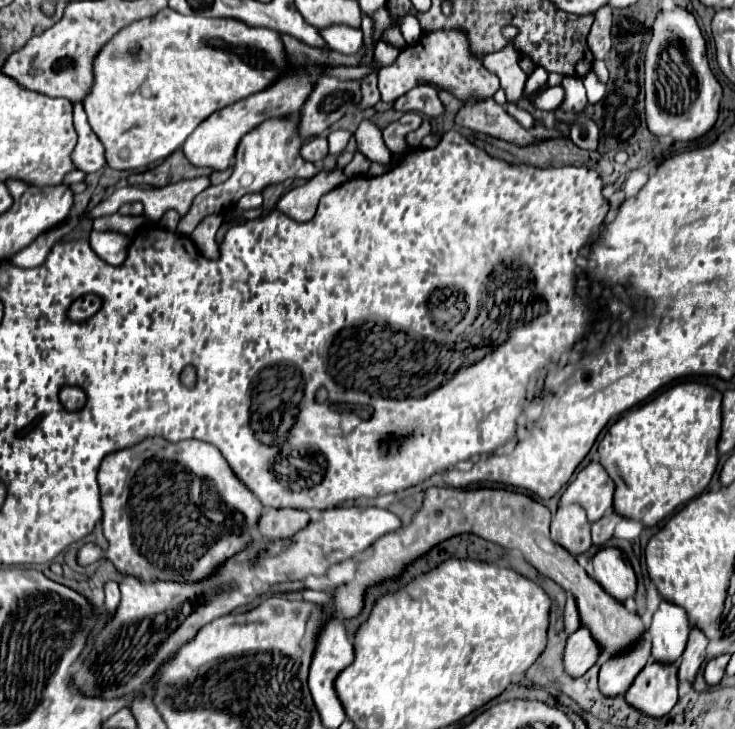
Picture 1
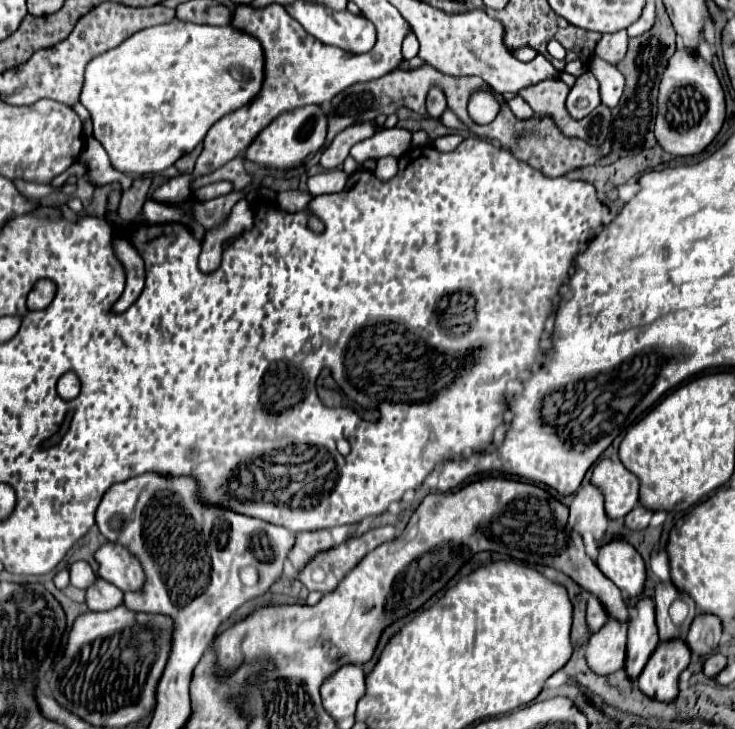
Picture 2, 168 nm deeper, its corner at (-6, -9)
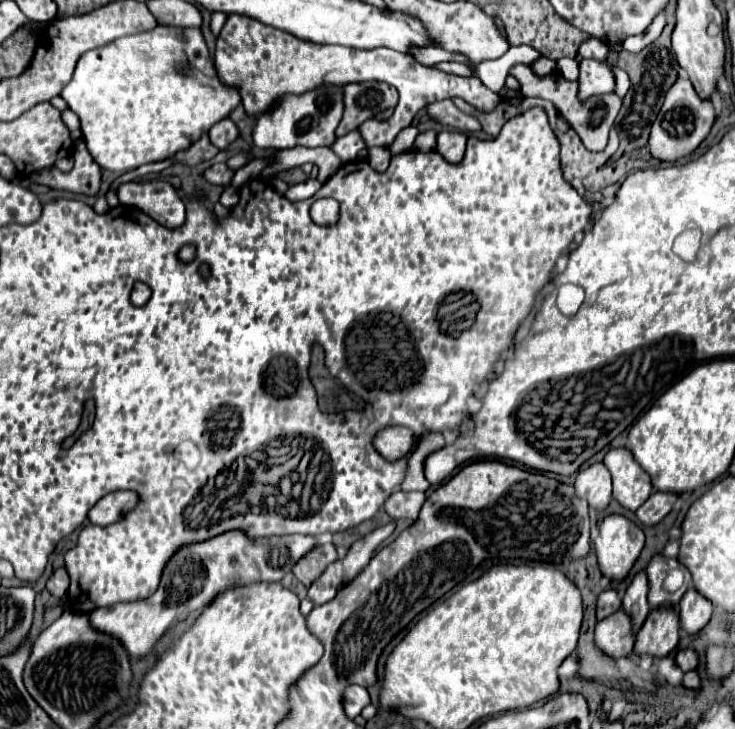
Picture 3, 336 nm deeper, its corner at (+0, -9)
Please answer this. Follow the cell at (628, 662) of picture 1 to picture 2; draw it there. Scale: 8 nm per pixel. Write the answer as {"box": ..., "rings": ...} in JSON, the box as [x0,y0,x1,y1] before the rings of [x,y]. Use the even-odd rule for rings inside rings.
{"box":[626,597,660,679],"rings":[[[642,597],[636,605],[636,615],[628,617],[628,653],[626,653],[626,673],[630,679],[638,679],[648,657],[656,649],[660,637],[654,623],[654,601]]]}

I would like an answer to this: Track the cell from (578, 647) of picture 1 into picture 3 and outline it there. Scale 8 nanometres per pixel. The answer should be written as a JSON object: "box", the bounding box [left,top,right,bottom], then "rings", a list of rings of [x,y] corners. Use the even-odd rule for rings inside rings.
{"box":[594,609,634,659],"rings":[[[620,609],[618,613],[602,619],[596,623],[594,633],[596,647],[604,651],[612,659],[626,657],[634,647],[634,635],[632,635],[632,623],[628,615]]]}

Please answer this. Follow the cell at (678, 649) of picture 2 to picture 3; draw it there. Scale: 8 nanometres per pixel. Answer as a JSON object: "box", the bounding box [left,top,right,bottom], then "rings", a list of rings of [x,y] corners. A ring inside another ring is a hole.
{"box":[634,609,678,657],"rings":[[[658,609],[658,613],[650,613],[646,623],[642,625],[642,629],[636,635],[636,645],[634,645],[634,653],[636,655],[650,655],[650,657],[666,657],[670,655],[678,645],[678,615],[674,609]]]}

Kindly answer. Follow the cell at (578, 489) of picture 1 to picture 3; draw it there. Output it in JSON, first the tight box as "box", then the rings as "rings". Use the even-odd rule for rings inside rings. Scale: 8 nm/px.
{"box":[602,447,652,511],"rings":[[[624,447],[610,449],[602,463],[612,475],[614,499],[630,511],[638,509],[652,493],[652,485],[650,485],[650,477],[630,457],[630,451],[626,451]]]}

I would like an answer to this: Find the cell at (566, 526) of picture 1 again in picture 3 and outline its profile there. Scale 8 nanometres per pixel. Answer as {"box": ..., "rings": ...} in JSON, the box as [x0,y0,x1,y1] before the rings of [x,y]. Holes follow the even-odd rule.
{"box":[574,463,612,513],"rings":[[[594,463],[588,469],[578,471],[574,489],[576,497],[588,503],[590,513],[604,511],[610,503],[610,493],[612,493],[612,481],[608,469],[602,463]]]}

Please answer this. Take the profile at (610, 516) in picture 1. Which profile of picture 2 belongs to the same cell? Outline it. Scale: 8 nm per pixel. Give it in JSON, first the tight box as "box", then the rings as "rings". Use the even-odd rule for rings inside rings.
{"box":[624,505,654,529],"rings":[[[636,505],[626,517],[624,517],[624,523],[628,529],[646,529],[650,525],[650,519],[652,519],[654,511],[646,509],[644,505]]]}

